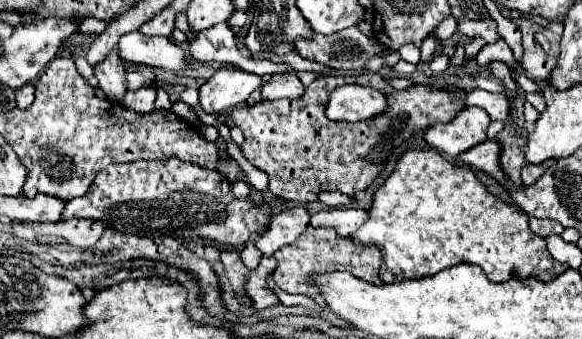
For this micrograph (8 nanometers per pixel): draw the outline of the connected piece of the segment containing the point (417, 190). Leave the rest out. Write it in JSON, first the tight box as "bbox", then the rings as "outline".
{"bbox":[352,150,566,284],"outline":[[[406,150],[402,156],[400,156],[400,160],[396,162],[396,168],[394,168],[394,172],[388,176],[388,180],[374,192],[374,202],[372,202],[372,206],[370,206],[370,210],[368,210],[368,220],[354,232],[354,236],[352,236],[352,240],[354,242],[358,242],[358,244],[362,244],[362,246],[376,246],[380,252],[382,252],[382,272],[380,272],[380,280],[382,282],[386,282],[386,284],[392,284],[392,282],[398,282],[400,278],[408,278],[408,280],[414,280],[414,278],[424,278],[424,276],[434,276],[434,274],[438,274],[440,270],[444,270],[444,268],[450,268],[450,266],[454,266],[454,264],[460,264],[460,262],[470,262],[470,264],[478,264],[484,272],[486,272],[486,276],[492,280],[492,282],[502,282],[502,280],[510,280],[512,276],[516,276],[516,278],[528,278],[528,276],[534,276],[534,278],[538,278],[538,280],[544,280],[544,282],[548,282],[548,280],[552,280],[554,276],[558,276],[560,272],[564,272],[566,270],[566,264],[554,264],[554,260],[550,258],[550,256],[546,256],[546,254],[542,254],[542,258],[546,258],[546,260],[550,260],[550,264],[552,266],[548,266],[546,264],[546,268],[540,268],[540,262],[542,262],[542,258],[538,260],[538,252],[548,252],[546,250],[546,240],[542,238],[542,236],[536,236],[532,230],[530,230],[530,226],[528,226],[528,216],[518,208],[518,206],[512,206],[512,204],[506,204],[506,202],[502,202],[500,198],[496,198],[494,194],[490,194],[486,188],[484,188],[484,184],[474,176],[474,172],[472,172],[472,168],[468,168],[468,166],[458,166],[456,162],[452,162],[452,160],[446,160],[442,154],[438,154],[436,150]]]}

